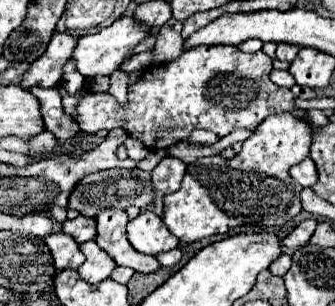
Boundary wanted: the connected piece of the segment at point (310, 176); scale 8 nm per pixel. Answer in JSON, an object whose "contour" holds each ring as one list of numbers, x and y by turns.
{"contour":[[306,157,304,161,300,161,298,165,294,165,290,169,290,177,296,179,302,187,312,187,318,179,318,173,316,173,316,167,314,167,314,161,310,157]]}

